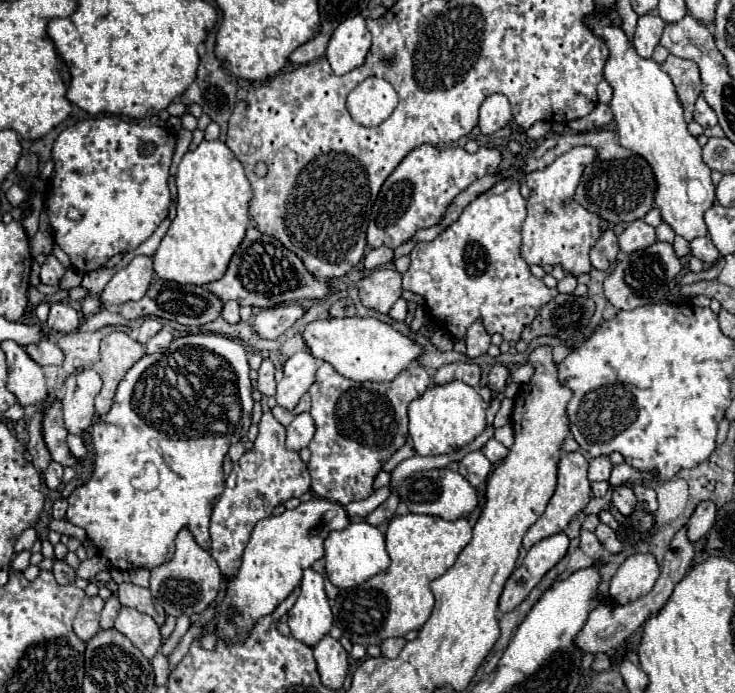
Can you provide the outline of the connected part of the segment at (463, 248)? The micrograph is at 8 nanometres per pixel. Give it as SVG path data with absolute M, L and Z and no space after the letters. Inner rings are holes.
M514 179L498 181L492 189L472 201L456 223L446 227L434 241L416 243L410 253L412 263L402 277L402 289L422 295L430 317L444 319L444 329L456 341L466 337L468 327L474 321L482 321L488 335L500 333L504 341L518 343L524 327L534 321L538 309L558 295L556 289L548 289L542 279L536 279L530 273L530 267L520 255L520 227L526 217L526 199L518 189L520 185Z

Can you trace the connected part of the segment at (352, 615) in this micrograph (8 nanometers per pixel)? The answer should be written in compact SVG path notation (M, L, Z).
M432 515L394 517L386 531L386 551L392 559L384 573L370 577L366 583L342 591L332 611L336 625L352 643L380 645L388 637L402 637L408 631L418 631L430 617L434 595L430 581L444 575L458 559L458 553L470 543L472 527L462 517L458 521L444 521Z

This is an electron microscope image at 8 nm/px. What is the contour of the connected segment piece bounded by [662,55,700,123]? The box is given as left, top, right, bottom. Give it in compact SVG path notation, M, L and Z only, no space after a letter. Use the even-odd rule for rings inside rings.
M670 55L664 63L662 63L662 69L670 75L676 91L678 91L678 97L680 97L680 103L684 107L684 119L686 123L692 123L694 117L694 103L700 95L700 71L698 71L698 65L690 59L680 59L676 55Z

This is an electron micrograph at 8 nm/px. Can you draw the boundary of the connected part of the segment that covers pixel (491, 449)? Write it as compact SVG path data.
M490 439L484 447L482 447L482 453L490 459L490 463L500 463L500 461L504 461L504 457L508 457L508 449L500 443L500 441L496 441L496 439Z

